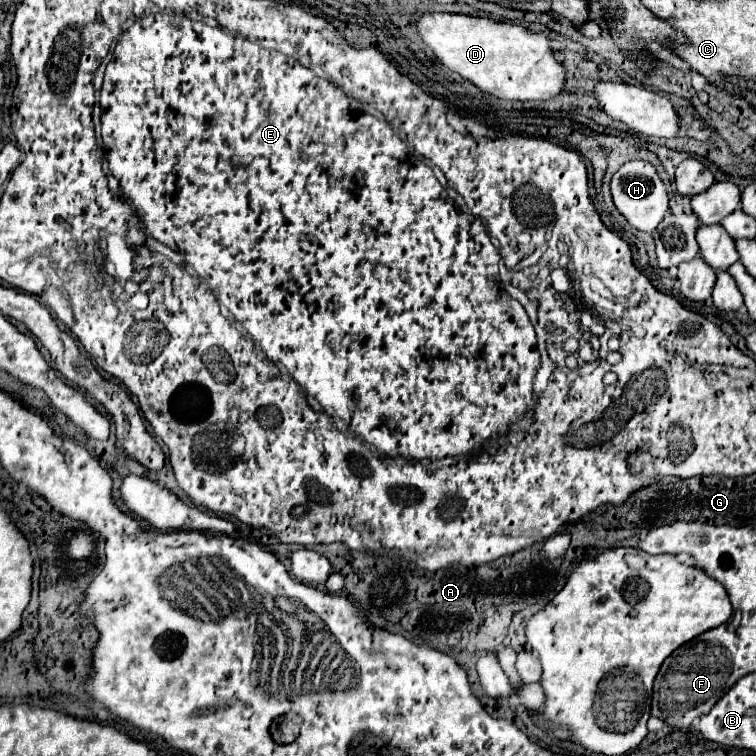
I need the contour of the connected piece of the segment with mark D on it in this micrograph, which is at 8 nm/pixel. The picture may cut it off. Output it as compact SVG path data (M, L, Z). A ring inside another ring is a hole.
M447 12L423 14L415 26L421 40L435 52L445 68L461 74L491 96L503 100L547 100L557 96L563 88L563 66L557 62L555 52L541 32L521 24Z

